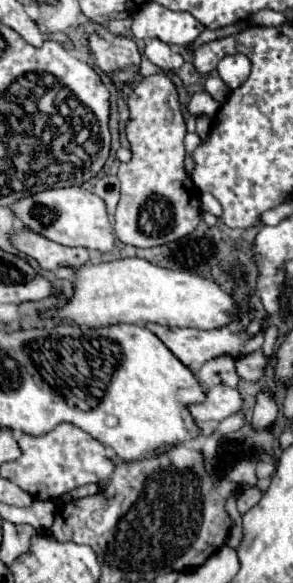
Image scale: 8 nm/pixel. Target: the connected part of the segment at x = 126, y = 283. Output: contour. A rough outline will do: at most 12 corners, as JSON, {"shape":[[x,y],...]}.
{"shape":[[143,258],[85,264],[47,316],[93,328],[237,320],[215,280]]}

